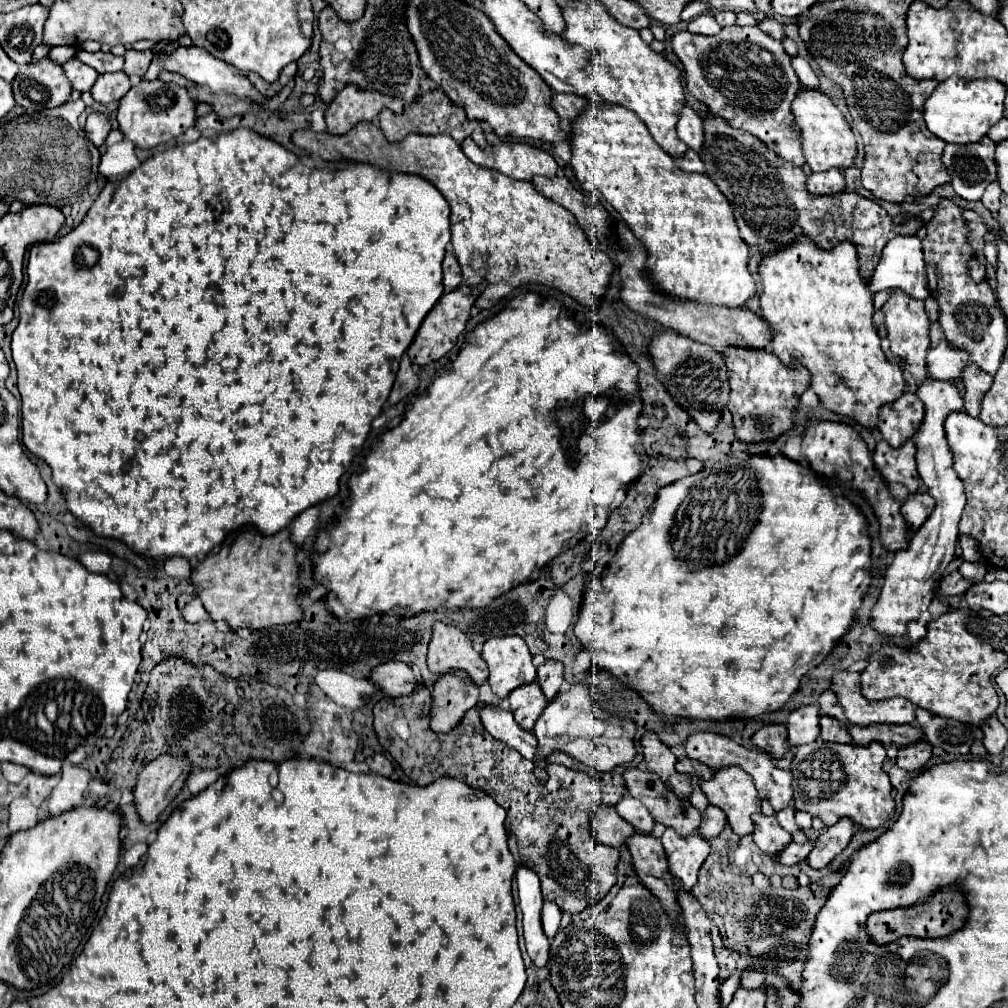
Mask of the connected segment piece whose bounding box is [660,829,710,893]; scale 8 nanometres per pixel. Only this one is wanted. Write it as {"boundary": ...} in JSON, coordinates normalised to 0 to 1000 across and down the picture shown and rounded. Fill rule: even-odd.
{"boundary":[[[661,822],[657,828],[657,838],[663,852],[663,864],[677,878],[679,884],[687,884],[692,872],[692,862],[704,846],[704,838],[700,832],[692,830],[692,826],[685,830],[675,830],[667,822]]]}

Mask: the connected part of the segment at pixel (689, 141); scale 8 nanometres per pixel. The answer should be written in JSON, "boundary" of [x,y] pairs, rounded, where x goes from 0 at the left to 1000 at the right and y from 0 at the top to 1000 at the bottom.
{"boundary":[[[683,104],[677,106],[675,118],[673,118],[673,134],[685,148],[688,148],[690,152],[696,152],[696,118]]]}

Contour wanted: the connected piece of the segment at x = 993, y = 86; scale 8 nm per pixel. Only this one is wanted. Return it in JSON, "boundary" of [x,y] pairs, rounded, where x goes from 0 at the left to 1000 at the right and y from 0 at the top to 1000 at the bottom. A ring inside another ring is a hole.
{"boundary":[[[942,76],[935,80],[917,102],[917,120],[925,134],[938,142],[966,142],[974,138],[980,128],[990,122],[996,114],[998,86],[988,78],[950,78]]]}

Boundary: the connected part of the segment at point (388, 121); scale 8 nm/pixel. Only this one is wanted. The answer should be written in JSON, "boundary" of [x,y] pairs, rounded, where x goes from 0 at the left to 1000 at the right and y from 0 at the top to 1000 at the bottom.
{"boundary":[[[437,88],[419,94],[411,104],[403,106],[399,114],[393,114],[393,112],[381,108],[381,110],[377,112],[377,116],[375,116],[375,124],[377,124],[379,132],[381,132],[381,136],[383,136],[385,140],[389,140],[389,142],[399,140],[399,138],[401,138],[403,134],[407,134],[407,132],[419,132],[419,134],[444,132],[448,138],[452,138],[452,140],[456,140],[456,142],[458,142],[462,136],[466,136],[466,138],[470,138],[470,142],[472,142],[476,148],[482,148],[482,144],[484,144],[482,138],[480,138],[480,130],[478,130],[476,122],[474,122],[474,120],[466,120],[466,118],[462,116],[462,112],[458,110],[458,106],[454,106],[452,102],[448,102],[448,100],[442,96],[442,92],[437,90]]]}

